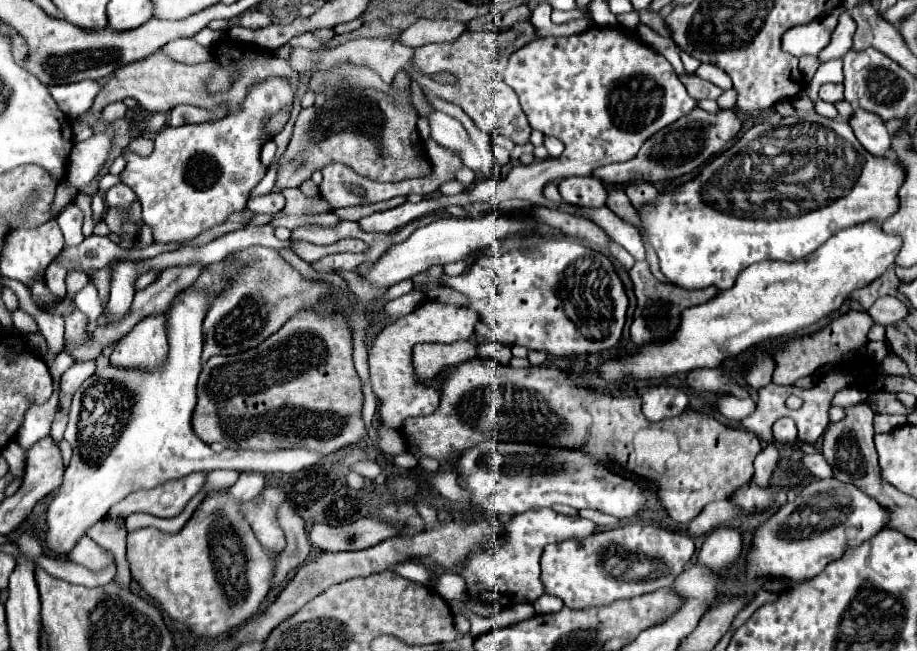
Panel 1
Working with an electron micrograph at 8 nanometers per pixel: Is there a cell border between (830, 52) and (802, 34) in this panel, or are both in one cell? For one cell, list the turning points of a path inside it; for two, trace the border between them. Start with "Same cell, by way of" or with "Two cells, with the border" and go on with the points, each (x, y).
Two cells, with the border (819, 56), (819, 53), (831, 42), (831, 35), (839, 24), (839, 17), (843, 12), (847, 11)

